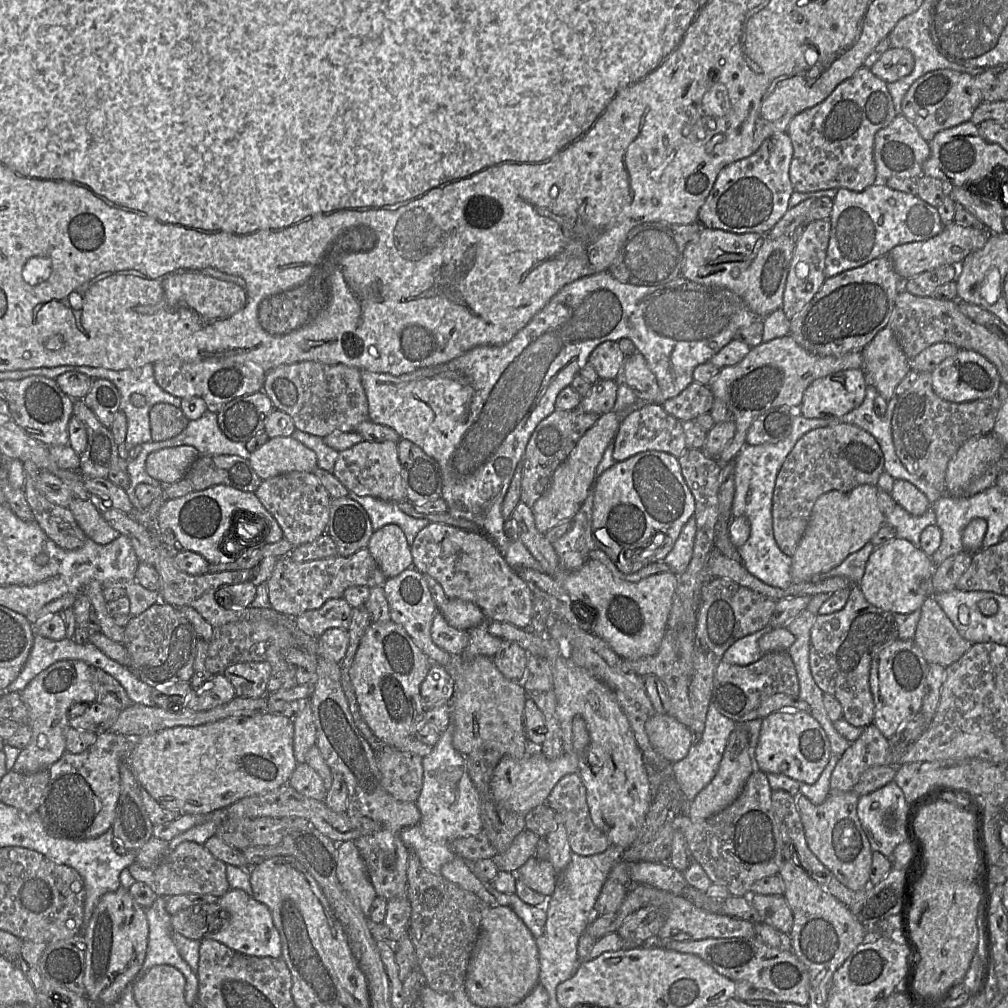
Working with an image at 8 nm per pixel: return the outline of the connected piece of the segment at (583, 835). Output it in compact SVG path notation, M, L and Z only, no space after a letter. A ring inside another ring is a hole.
M578 773L568 774L561 778L551 790L547 798L547 804L557 813L557 820L563 823L572 852L578 855L588 856L602 853L610 846L609 839L594 825L591 819L587 804L586 788Z

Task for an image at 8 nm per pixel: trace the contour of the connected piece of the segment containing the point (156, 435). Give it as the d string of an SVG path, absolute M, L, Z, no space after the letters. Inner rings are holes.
M166 403L154 405L149 412L151 441L160 442L179 435L189 422L180 407Z

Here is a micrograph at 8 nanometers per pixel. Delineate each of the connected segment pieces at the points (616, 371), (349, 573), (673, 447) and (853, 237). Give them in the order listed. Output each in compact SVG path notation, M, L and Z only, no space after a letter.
M605 341L590 354L588 362L597 372L600 380L621 380L621 371L626 356L617 341Z
M367 548L348 557L334 556L307 562L296 562L290 553L278 559L266 582L270 607L286 616L296 618L307 610L318 609L328 600L343 597L351 586L382 586L387 580Z
M644 404L620 420L613 440L613 459L624 461L631 456L645 451L661 451L679 458L687 449L682 422L667 413L662 405Z
M881 180L862 192L838 189L829 221L831 229L825 260L826 278L861 267L889 254L896 246L928 240L944 227L937 208L918 196L892 189Z

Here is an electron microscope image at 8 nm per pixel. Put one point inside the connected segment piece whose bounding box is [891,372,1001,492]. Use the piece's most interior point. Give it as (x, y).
(927, 431)

